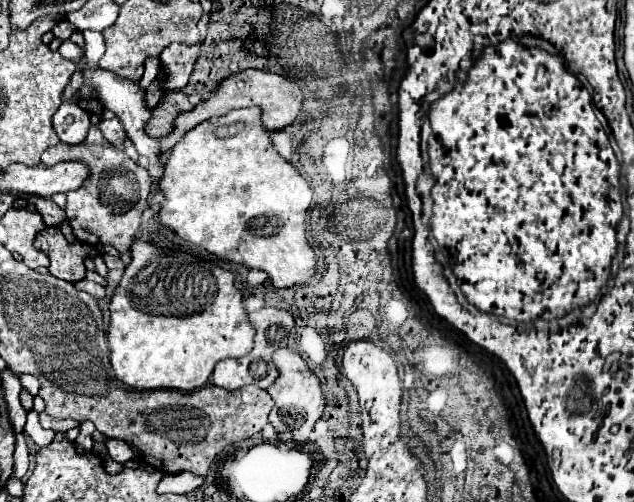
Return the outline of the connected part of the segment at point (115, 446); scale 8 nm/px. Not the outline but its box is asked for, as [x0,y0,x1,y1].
[105,438,135,464]

